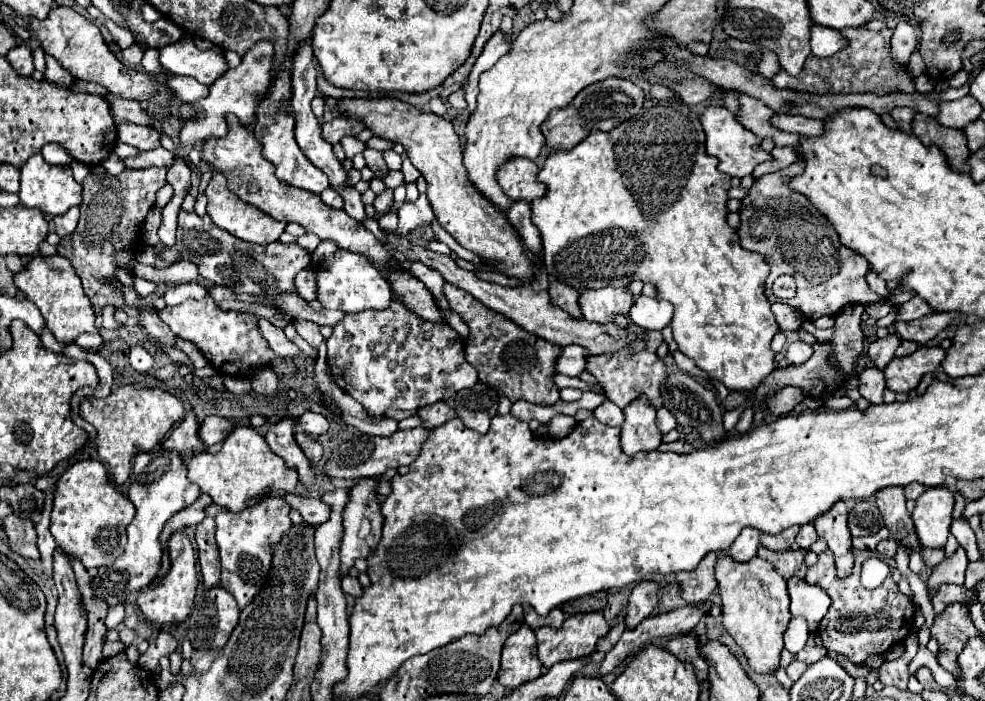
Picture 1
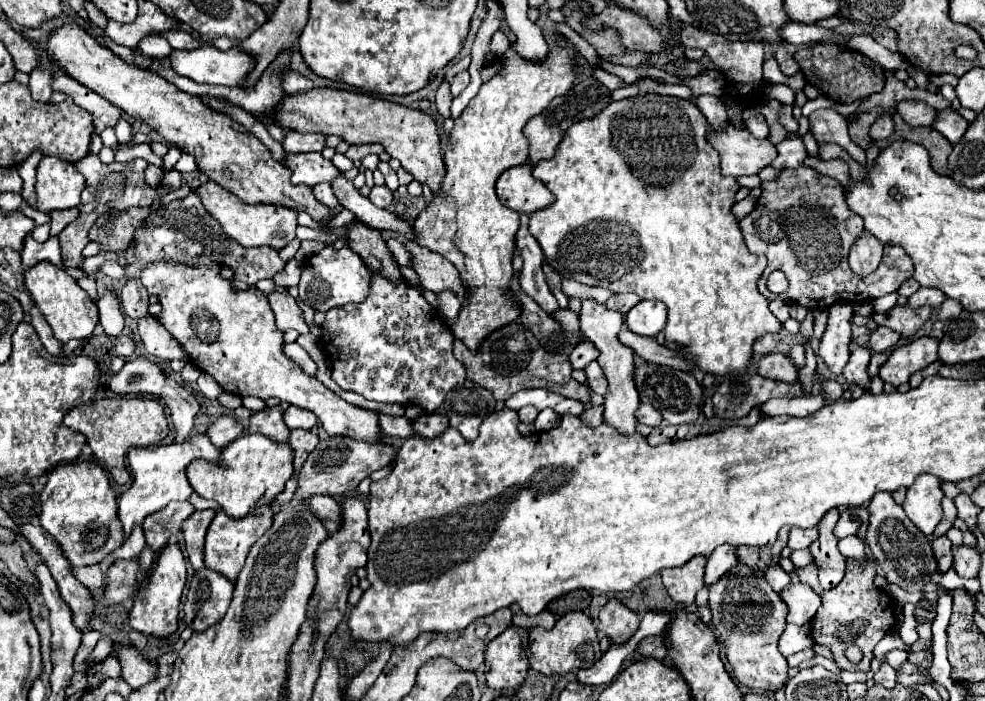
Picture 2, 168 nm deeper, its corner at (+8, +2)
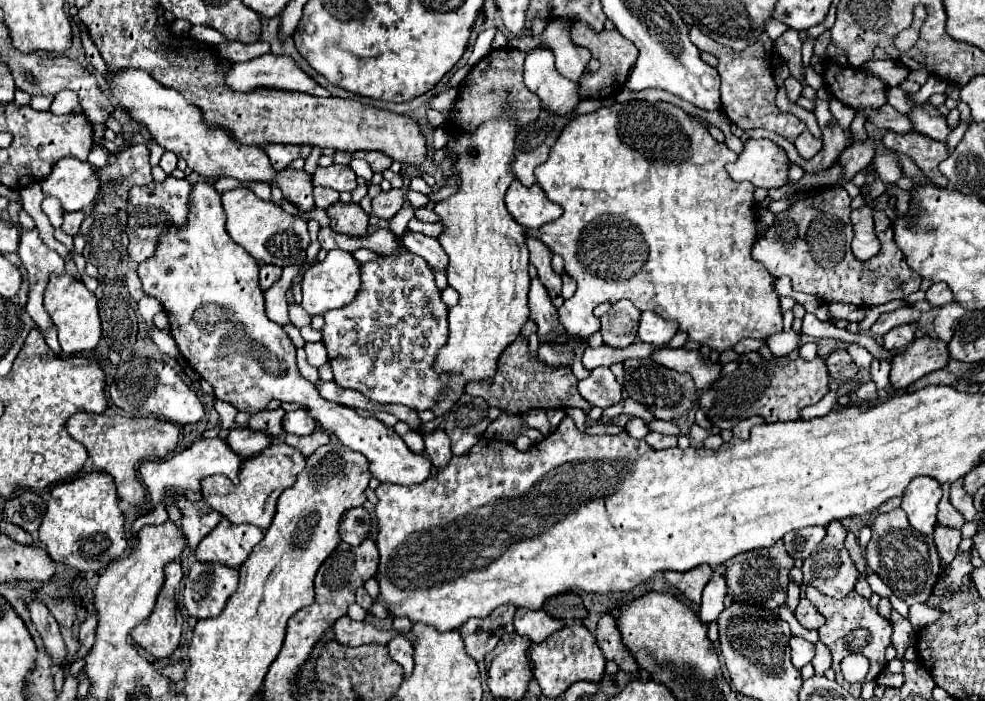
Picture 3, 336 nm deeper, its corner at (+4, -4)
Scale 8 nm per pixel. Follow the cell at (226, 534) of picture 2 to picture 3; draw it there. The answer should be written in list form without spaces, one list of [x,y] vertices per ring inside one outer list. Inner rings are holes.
[[[221,519],[219,525],[199,543],[195,557],[201,563],[219,563],[239,569],[261,539],[263,531],[259,527],[231,525],[231,521]]]

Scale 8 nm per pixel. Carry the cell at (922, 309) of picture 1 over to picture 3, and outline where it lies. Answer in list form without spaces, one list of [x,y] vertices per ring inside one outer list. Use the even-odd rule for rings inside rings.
[[[933,283],[927,289],[925,299],[931,303],[931,307],[943,307],[943,305],[947,305],[947,303],[953,301],[953,293],[949,291],[947,283]]]

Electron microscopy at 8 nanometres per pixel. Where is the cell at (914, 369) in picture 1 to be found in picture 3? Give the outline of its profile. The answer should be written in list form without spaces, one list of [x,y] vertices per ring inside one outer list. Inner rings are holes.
[[[929,335],[915,339],[911,347],[895,355],[891,361],[891,385],[893,389],[907,389],[913,381],[923,375],[943,369],[949,363],[947,343],[933,339]]]

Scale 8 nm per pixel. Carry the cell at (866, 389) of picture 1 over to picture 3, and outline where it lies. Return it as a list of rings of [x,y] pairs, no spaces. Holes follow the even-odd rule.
[[[851,343],[851,345],[847,345],[847,351],[849,351],[849,355],[851,355],[851,359],[855,361],[855,365],[857,367],[861,367],[861,369],[867,369],[867,367],[871,367],[871,361],[875,359],[867,349],[863,349],[863,347],[859,347],[859,345],[855,345],[855,343]]]

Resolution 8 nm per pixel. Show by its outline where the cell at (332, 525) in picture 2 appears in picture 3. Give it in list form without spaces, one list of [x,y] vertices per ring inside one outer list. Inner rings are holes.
[[[357,507],[357,509],[351,509],[343,515],[339,533],[345,543],[359,545],[369,535],[369,529],[371,529],[369,513],[363,507]]]

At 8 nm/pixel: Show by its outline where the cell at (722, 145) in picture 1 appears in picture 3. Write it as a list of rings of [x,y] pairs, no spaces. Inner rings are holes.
[[[749,139],[737,161],[727,163],[727,173],[735,181],[749,181],[755,187],[781,187],[789,181],[787,153],[769,139]]]

